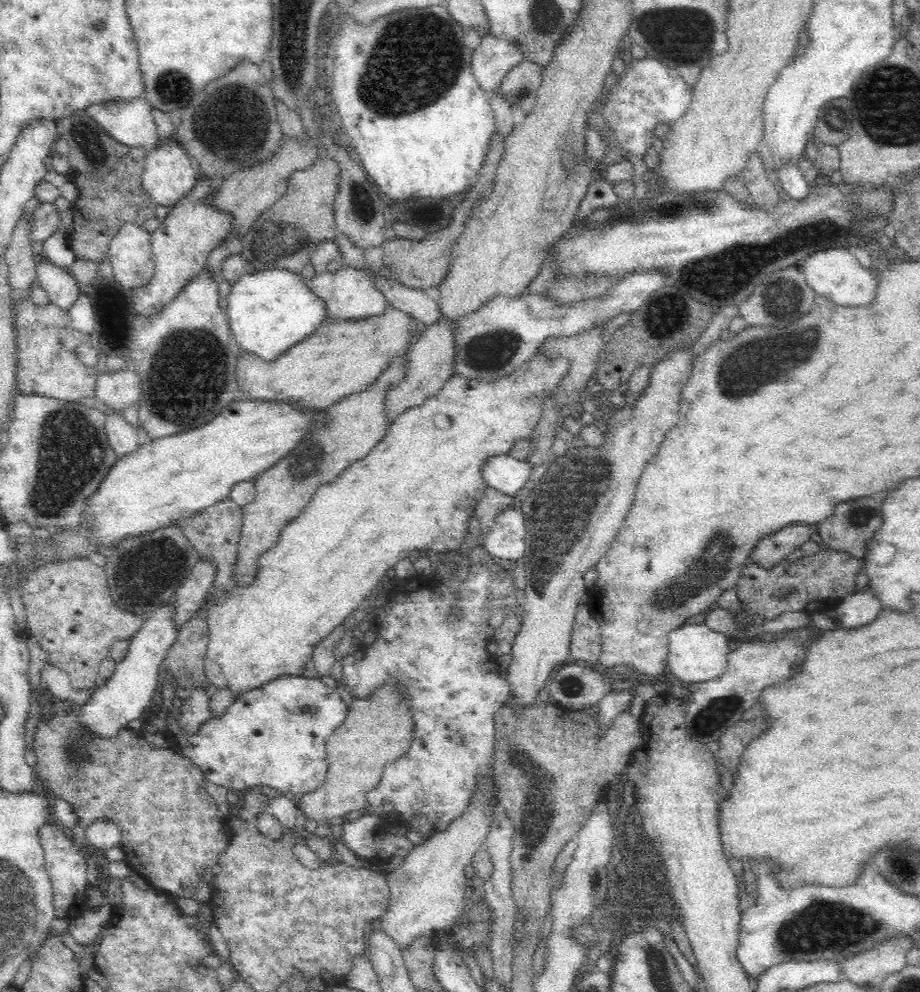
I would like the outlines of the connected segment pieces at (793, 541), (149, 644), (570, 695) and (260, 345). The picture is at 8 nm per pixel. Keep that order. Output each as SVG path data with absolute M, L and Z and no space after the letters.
M808 523L788 525L786 529L779 530L774 536L764 537L760 546L756 546L756 550L752 552L752 559L758 559L764 565L778 562L780 558L786 557L809 538Z
M158 609L147 616L142 628L128 640L128 652L124 660L117 662L115 675L106 684L95 687L90 700L83 706L83 722L97 728L101 734L112 734L120 726L139 718L141 713L153 708L154 694L157 694L157 671L165 659L168 647L174 642L176 629L166 617L166 609Z
M575 660L570 664L560 666L556 672L547 678L547 689L553 697L568 708L584 708L598 702L608 691L609 681L591 667L580 666Z
M272 266L266 270L255 270L242 274L238 281L232 284L232 292L227 297L229 329L235 335L237 342L244 349L248 349L264 359L272 359L275 355L287 350L294 342L316 333L322 322L330 315L328 299L320 297L309 280L303 274L287 266Z

